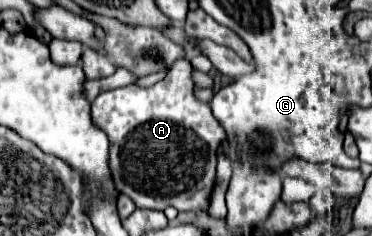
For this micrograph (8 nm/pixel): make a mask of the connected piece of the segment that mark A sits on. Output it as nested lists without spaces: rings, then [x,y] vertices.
[[[180,58],[172,64],[168,76],[154,86],[124,86],[116,90],[102,92],[92,102],[94,122],[106,130],[110,138],[110,170],[118,192],[128,194],[136,206],[146,206],[152,210],[164,210],[174,206],[178,212],[202,212],[210,206],[214,180],[216,180],[216,158],[218,146],[224,138],[222,126],[218,126],[216,118],[212,116],[210,104],[200,102],[194,96],[196,84],[192,78],[192,64],[188,58]]]

